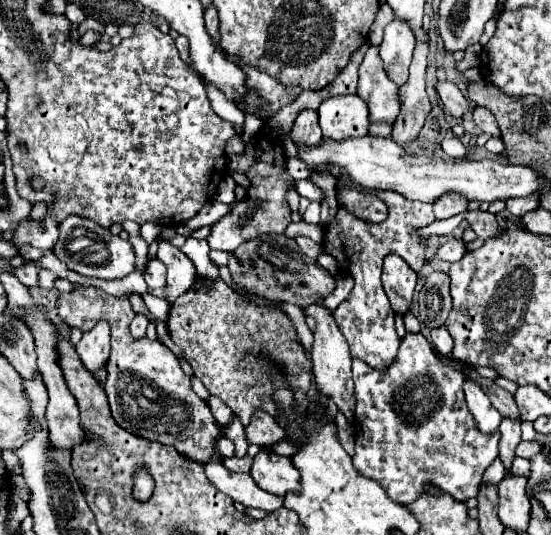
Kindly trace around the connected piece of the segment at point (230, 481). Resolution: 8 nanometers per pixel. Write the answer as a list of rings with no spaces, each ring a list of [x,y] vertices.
[[[207,463],[205,465],[205,475],[215,485],[215,489],[225,493],[233,501],[243,503],[245,507],[265,509],[267,513],[277,511],[279,507],[283,507],[283,499],[259,489],[251,475],[247,475],[247,473],[229,473],[223,467],[223,463]]]

